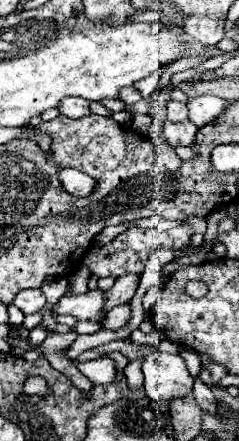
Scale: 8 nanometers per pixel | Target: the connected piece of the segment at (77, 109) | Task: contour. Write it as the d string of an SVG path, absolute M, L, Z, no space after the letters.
M66 97L60 101L58 111L70 119L82 119L84 115L90 113L90 101L82 97Z

